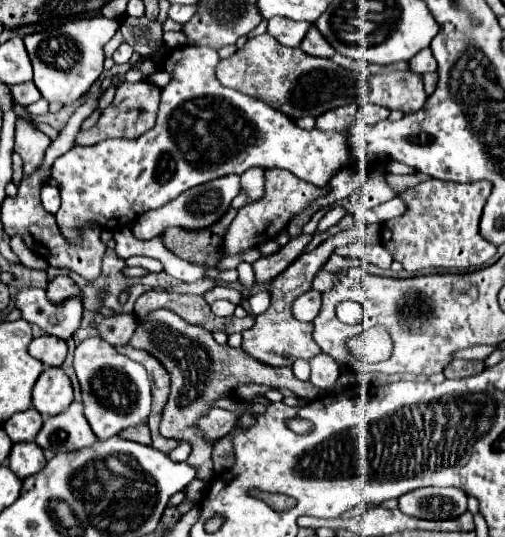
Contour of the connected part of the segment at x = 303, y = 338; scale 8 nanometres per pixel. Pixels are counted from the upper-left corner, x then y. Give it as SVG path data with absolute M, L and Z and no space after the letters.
M354 225L346 231L340 231L332 237L328 237L322 245L318 245L314 251L310 253L302 253L284 273L280 273L272 283L270 283L270 295L272 295L272 303L270 307L256 317L256 323L252 329L244 331L242 337L242 351L248 353L250 357L254 357L256 361L270 365L270 367L292 367L292 363L296 359L312 359L316 357L322 349L316 345L316 341L312 341L312 323L304 323L298 321L292 315L292 303L296 301L296 297L300 297L302 293L306 293L312 285L312 277L316 275L316 271L328 261L328 257L332 255L332 251L336 247L354 243L354 241L366 241L366 243L378 243L380 241L380 231L374 225Z

